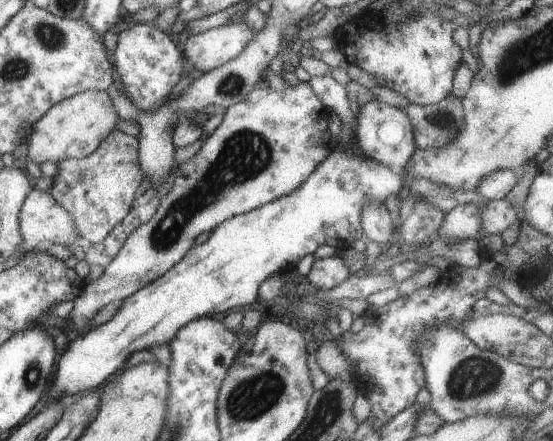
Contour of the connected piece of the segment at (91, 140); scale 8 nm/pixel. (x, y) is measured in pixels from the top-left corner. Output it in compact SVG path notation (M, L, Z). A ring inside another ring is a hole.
M85 91L52 106L34 124L27 139L27 159L38 164L60 163L67 159L82 159L97 150L98 146L116 129L119 117L108 91Z

